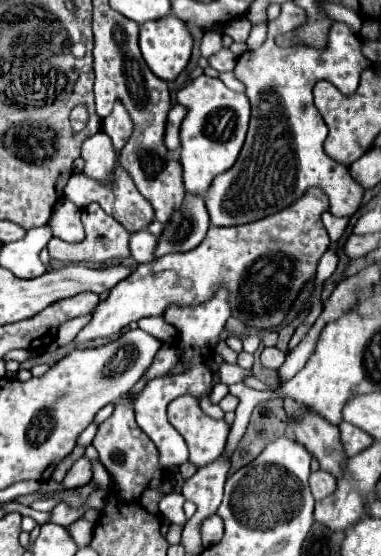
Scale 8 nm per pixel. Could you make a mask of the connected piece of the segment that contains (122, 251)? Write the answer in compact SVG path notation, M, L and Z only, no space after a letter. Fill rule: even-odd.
M89 204L83 208L81 216L85 224L85 240L79 244L67 244L63 240L49 240L49 256L55 260L65 260L65 262L107 262L107 260L121 260L129 258L129 238L130 234L113 217L107 215L99 204Z

